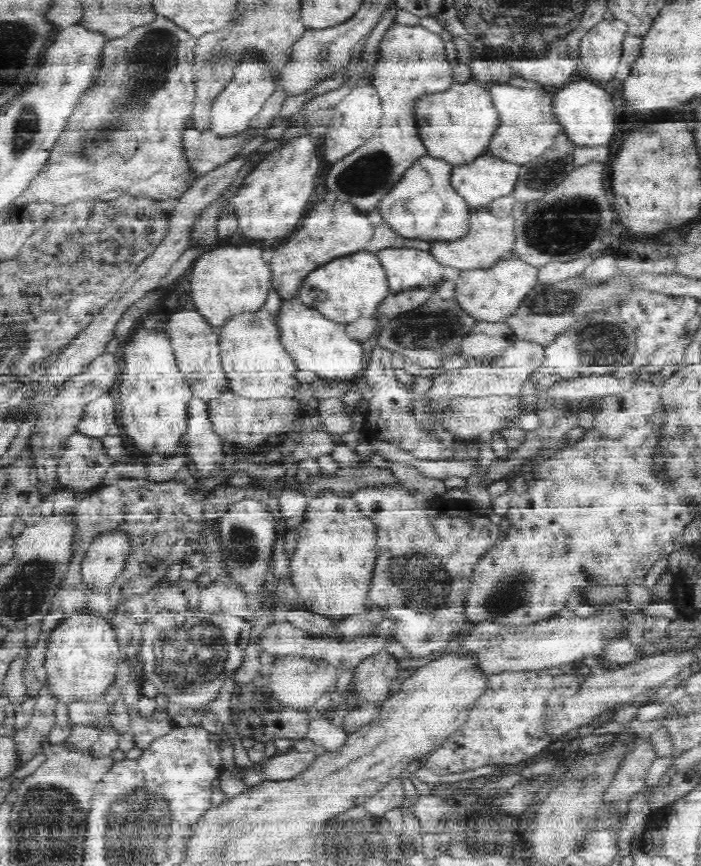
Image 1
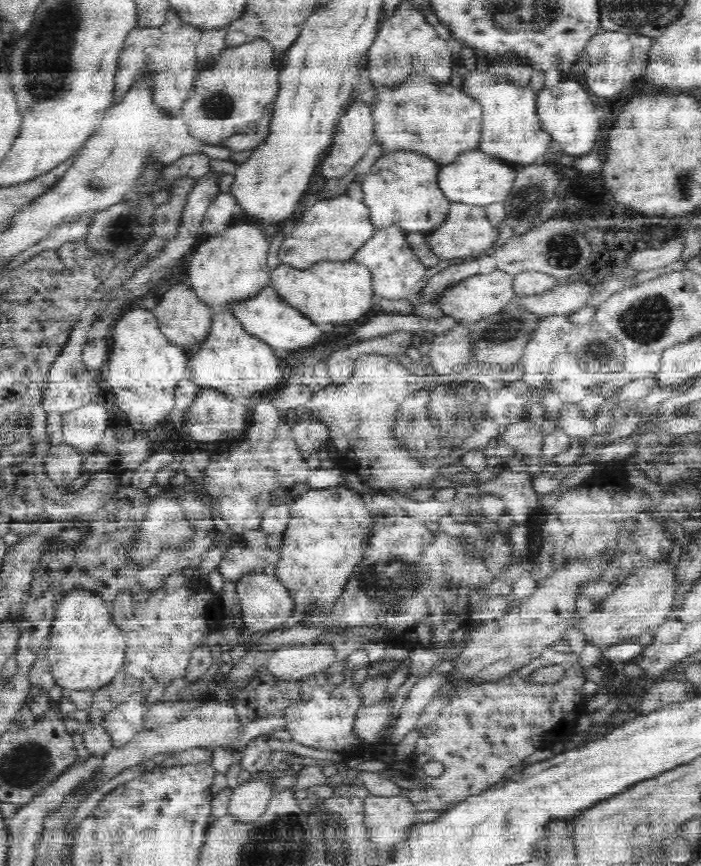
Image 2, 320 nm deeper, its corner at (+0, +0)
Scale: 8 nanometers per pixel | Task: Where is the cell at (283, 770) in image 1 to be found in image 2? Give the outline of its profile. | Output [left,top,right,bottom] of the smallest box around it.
[228,775,274,822]

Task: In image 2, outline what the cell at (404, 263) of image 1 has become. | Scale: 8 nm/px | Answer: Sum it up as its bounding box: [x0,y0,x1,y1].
[352,227,429,298]

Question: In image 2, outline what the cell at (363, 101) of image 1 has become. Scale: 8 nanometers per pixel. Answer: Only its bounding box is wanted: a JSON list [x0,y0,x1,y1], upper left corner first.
[322,100,375,178]

